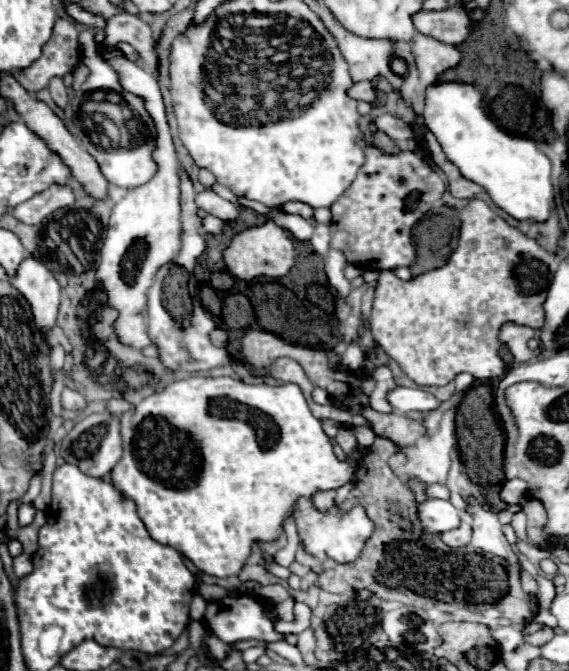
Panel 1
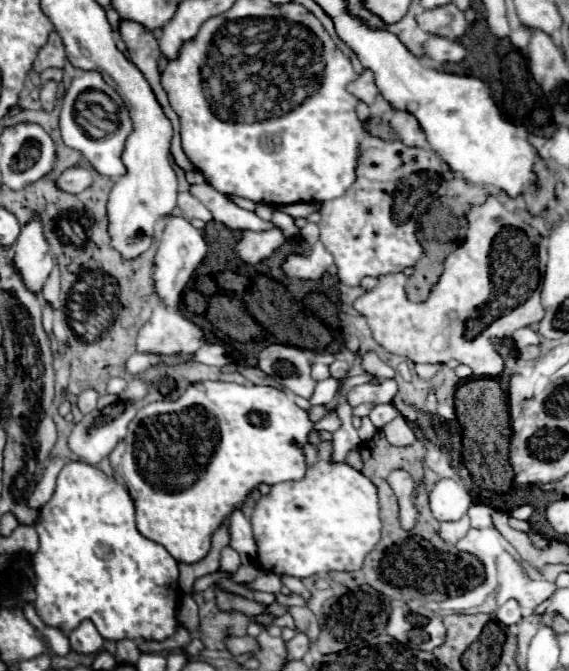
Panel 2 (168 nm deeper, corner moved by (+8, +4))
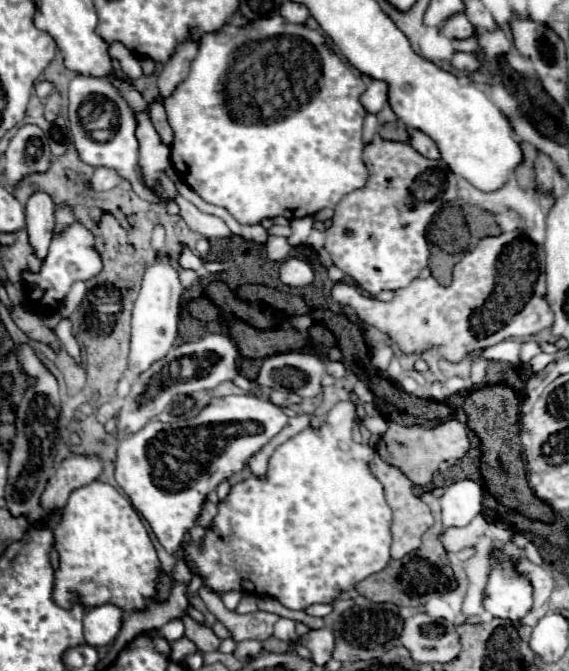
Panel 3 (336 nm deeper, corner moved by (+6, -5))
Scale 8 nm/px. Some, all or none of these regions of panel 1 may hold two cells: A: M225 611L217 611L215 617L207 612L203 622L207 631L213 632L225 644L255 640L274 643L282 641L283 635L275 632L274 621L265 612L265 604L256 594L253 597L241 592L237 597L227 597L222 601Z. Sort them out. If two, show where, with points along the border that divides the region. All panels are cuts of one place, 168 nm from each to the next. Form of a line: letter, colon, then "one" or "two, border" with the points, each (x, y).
A: one

